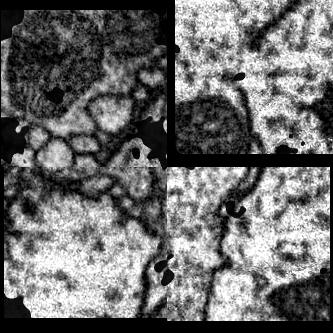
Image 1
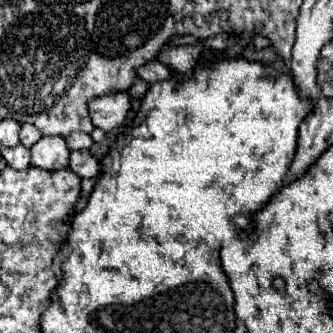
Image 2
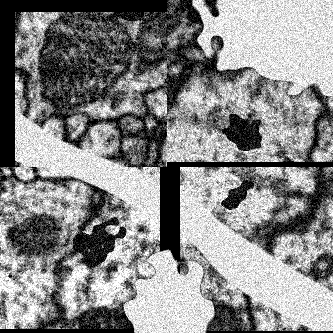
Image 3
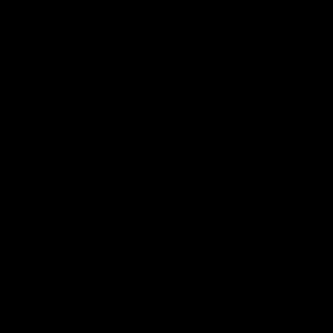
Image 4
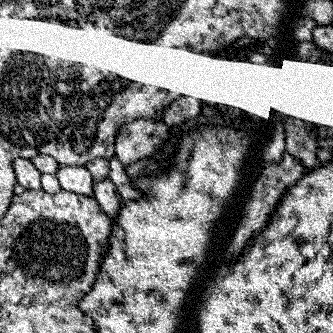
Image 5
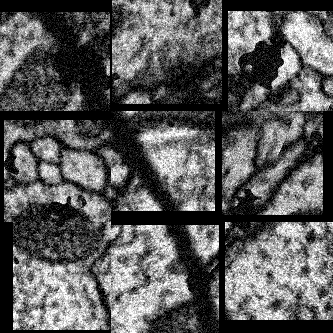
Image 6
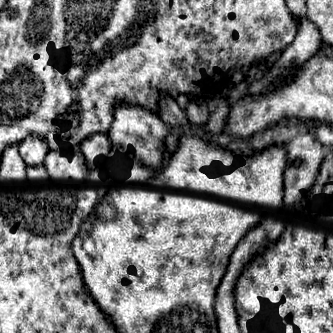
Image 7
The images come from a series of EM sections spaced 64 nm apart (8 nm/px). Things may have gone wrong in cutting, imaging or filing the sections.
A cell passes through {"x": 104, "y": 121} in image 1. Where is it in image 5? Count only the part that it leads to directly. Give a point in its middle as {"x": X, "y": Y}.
{"x": 138, "y": 140}

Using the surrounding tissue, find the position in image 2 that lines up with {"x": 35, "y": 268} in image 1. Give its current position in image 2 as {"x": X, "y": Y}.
{"x": 189, "y": 119}

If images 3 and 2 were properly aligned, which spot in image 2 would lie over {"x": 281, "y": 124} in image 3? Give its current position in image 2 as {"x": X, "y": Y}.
{"x": 260, "y": 133}

